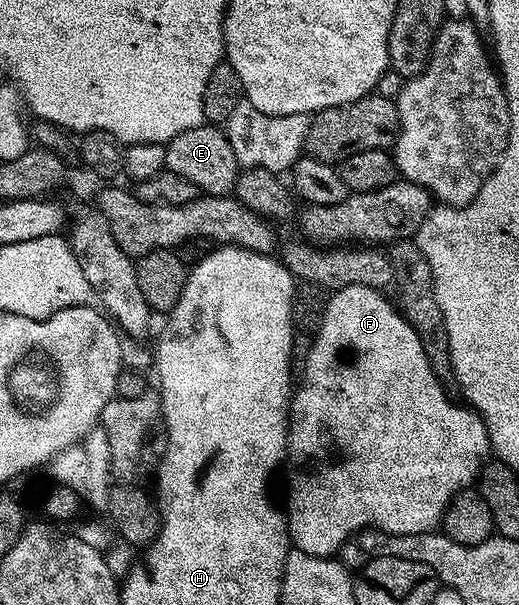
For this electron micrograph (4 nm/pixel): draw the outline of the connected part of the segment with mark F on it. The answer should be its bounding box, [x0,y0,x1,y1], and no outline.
[286,285,490,557]

